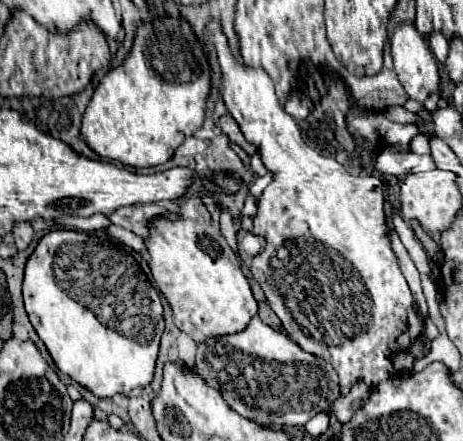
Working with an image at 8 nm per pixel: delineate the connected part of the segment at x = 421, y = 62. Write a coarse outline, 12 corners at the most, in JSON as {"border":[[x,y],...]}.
{"border":[[412,22],[396,26],[392,60],[412,100],[440,90],[436,58]]}

